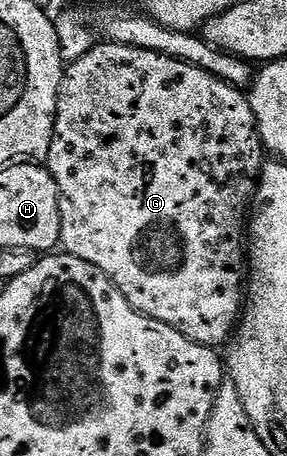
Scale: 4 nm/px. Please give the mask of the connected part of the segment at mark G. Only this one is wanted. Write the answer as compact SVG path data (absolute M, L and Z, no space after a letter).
M108 40L102 41L102 43L102 46L101 43L95 44L86 54L79 56L79 60L68 63L61 75L61 91L57 97L57 115L53 121L53 139L51 140L51 148L47 159L47 169L55 180L57 195L61 198L59 200L59 212L61 213L60 249L79 260L87 260L87 264L91 264L104 272L114 286L119 288L119 292L123 292L123 296L131 304L131 308L135 308L139 313L159 320L179 332L183 332L183 336L187 336L192 342L198 342L204 346L214 348L224 347L230 341L231 335L243 313L243 279L247 274L247 215L251 210L253 196L257 192L257 181L261 179L261 167L263 165L263 157L261 158L263 147L261 137L257 131L255 112L251 108L248 97L238 87L227 85L223 80L211 76L211 72L203 72L203 68L195 68L191 64L183 64L179 60L171 60L171 56L163 56L159 52L151 52L143 48L115 44Z

